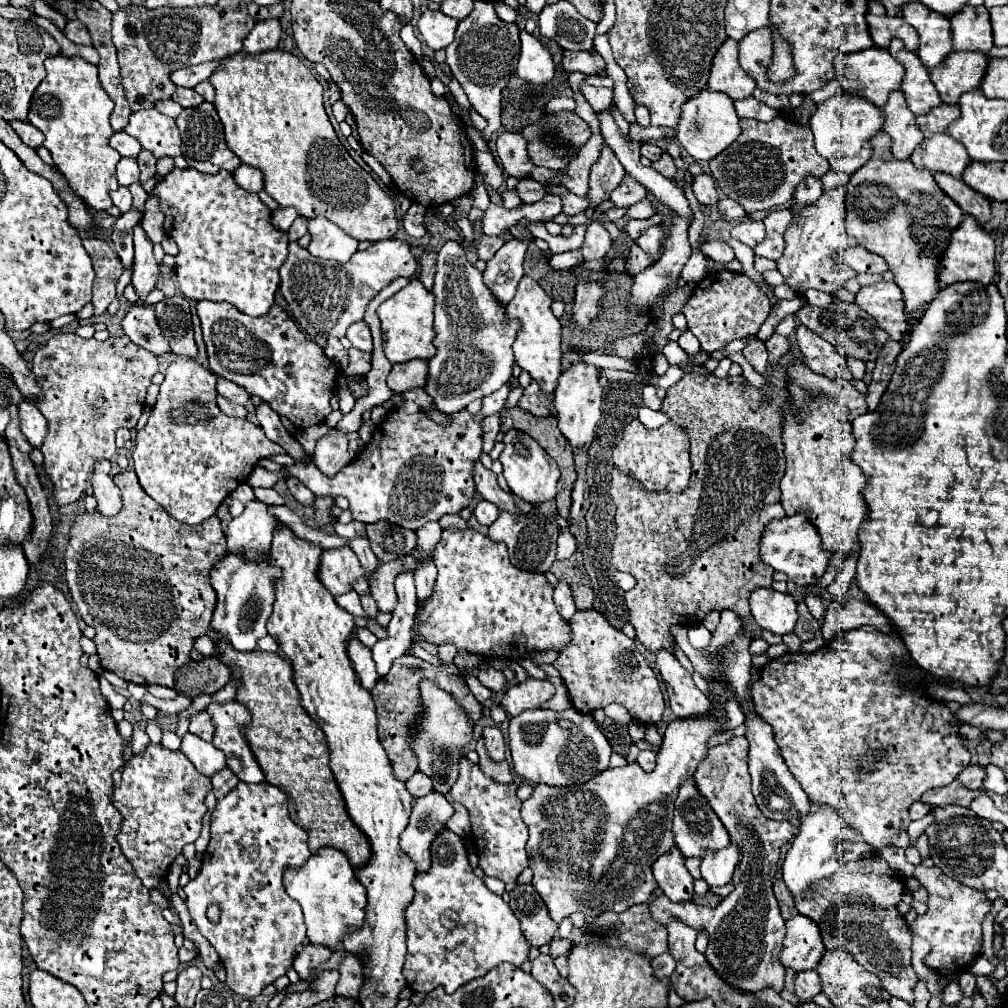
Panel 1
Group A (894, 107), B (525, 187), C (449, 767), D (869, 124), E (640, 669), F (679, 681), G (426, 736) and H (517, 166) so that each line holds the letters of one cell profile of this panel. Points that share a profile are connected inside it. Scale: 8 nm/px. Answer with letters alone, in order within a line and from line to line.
A
B
C G
D
E
F
H

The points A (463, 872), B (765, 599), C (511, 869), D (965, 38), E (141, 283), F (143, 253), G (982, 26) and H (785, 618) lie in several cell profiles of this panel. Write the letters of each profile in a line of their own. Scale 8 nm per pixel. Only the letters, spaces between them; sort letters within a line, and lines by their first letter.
A
B H
C
D G
E F

